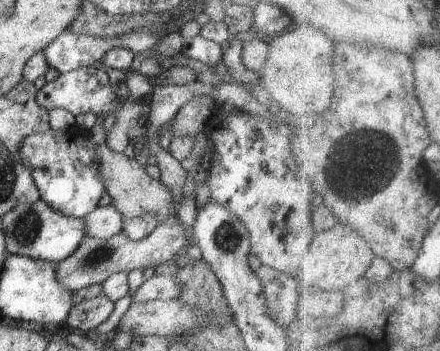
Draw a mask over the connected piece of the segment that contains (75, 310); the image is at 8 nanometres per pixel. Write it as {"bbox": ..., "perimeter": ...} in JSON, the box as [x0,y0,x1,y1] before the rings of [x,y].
{"bbox":[66,294,114,335],"perimeter":[[[104,294],[91,300],[76,301],[66,318],[66,324],[74,330],[82,330],[84,335],[91,333],[104,323],[114,310],[114,302]]]}

